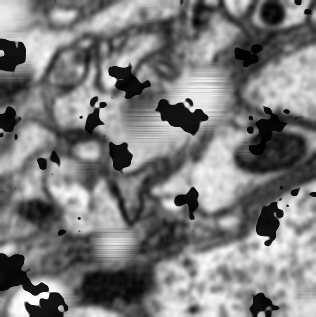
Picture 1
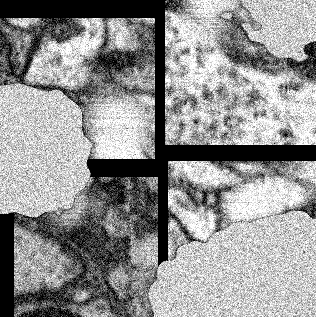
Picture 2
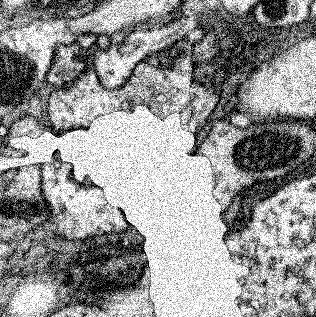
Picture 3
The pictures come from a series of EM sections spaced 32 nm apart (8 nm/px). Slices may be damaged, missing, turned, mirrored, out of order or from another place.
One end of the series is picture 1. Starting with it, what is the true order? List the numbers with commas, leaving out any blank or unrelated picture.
1, 2, 3

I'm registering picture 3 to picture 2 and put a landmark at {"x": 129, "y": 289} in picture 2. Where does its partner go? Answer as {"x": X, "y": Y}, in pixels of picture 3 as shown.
{"x": 192, "y": 115}

